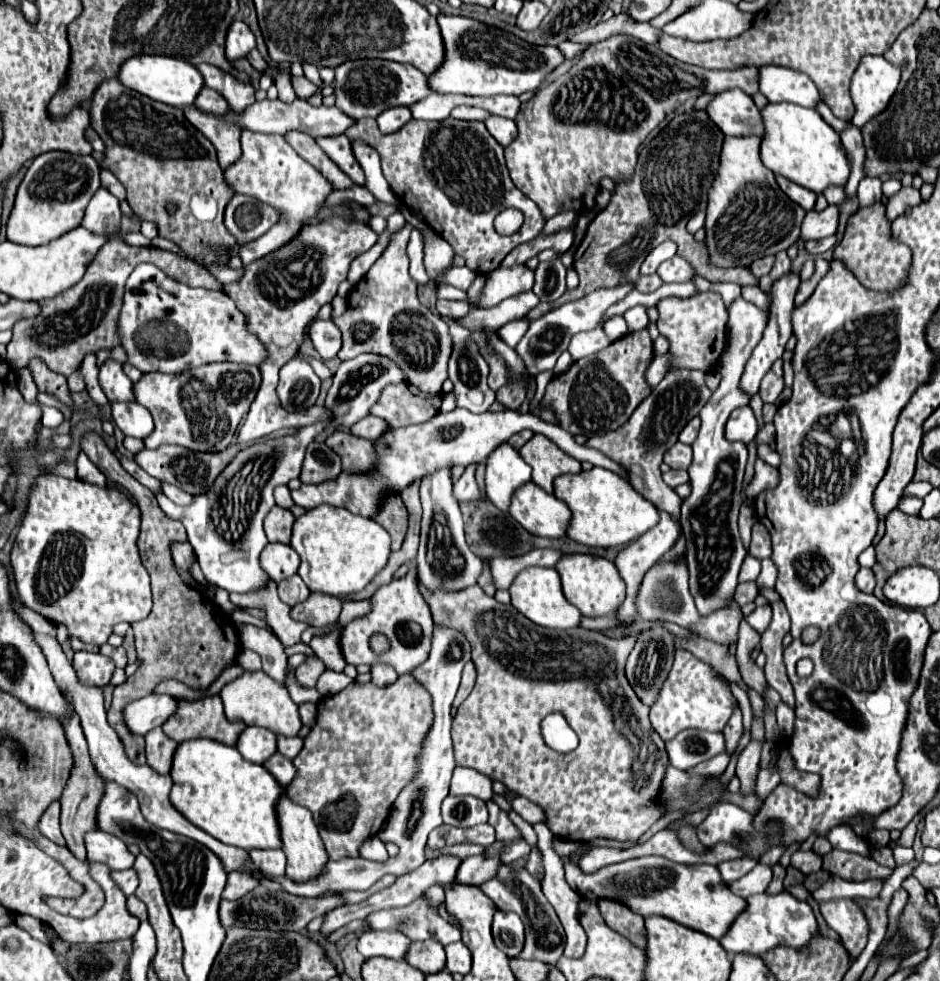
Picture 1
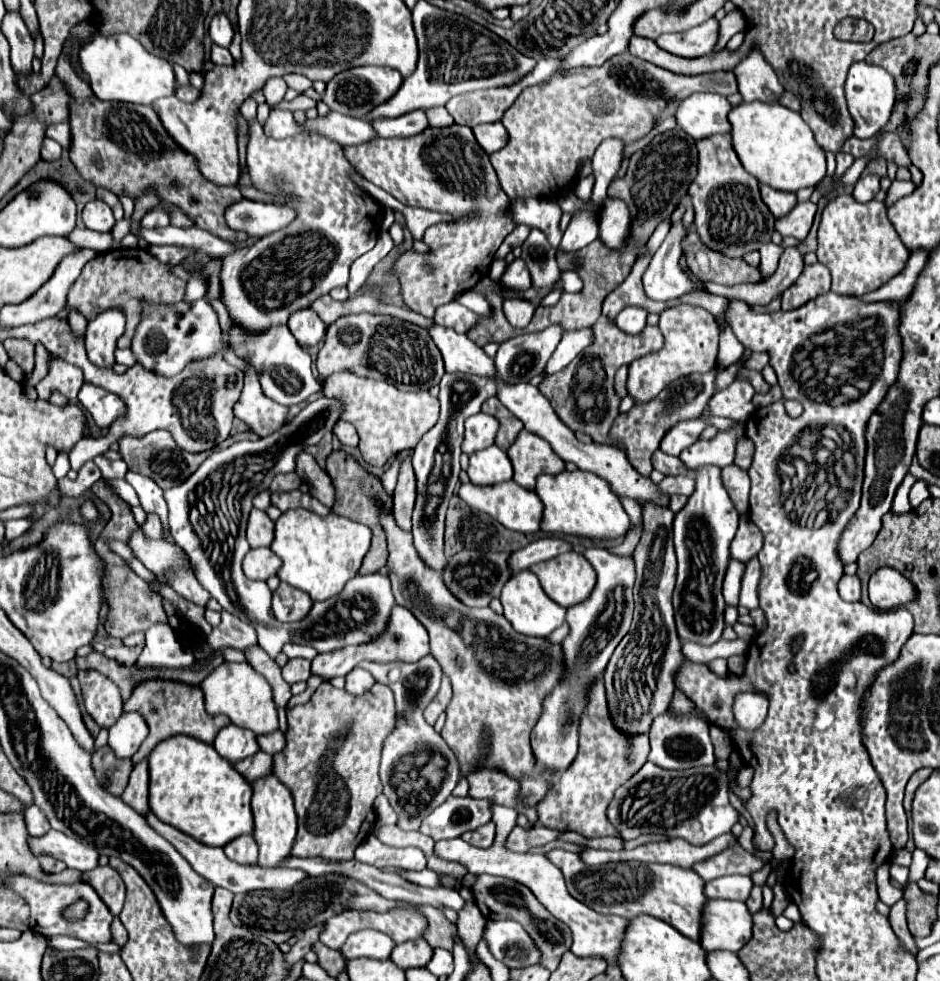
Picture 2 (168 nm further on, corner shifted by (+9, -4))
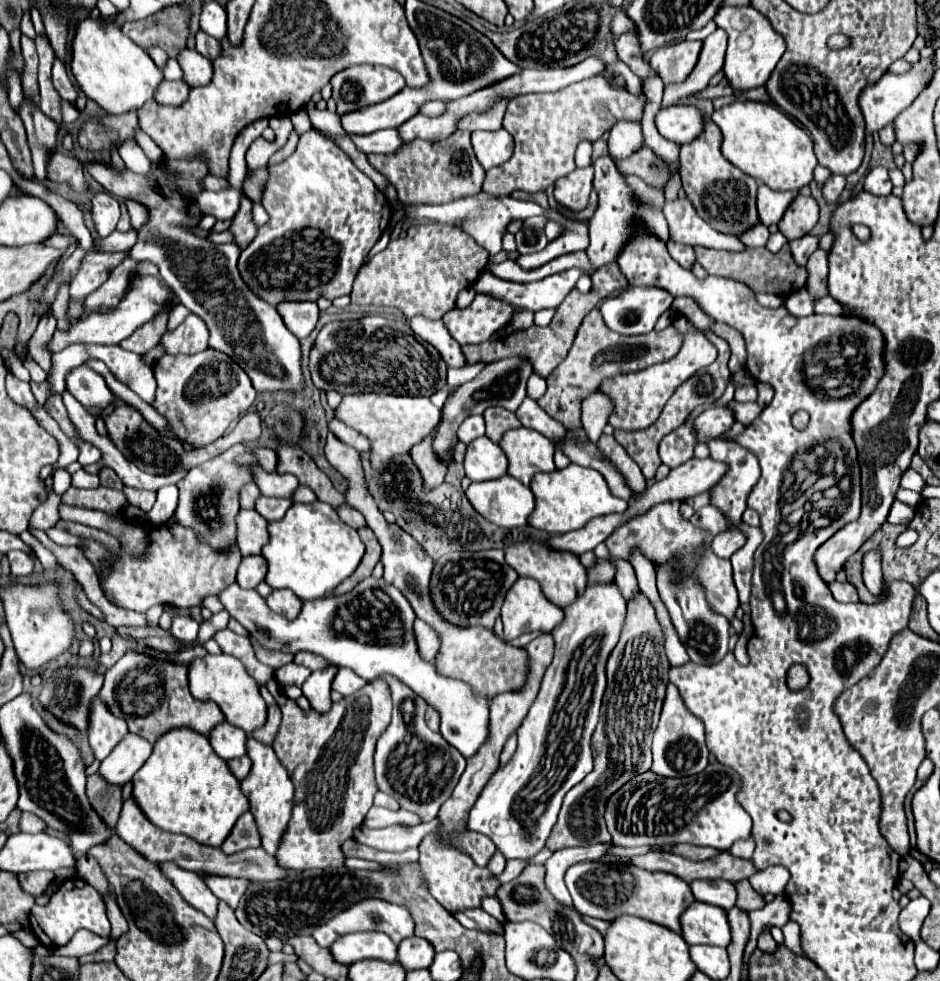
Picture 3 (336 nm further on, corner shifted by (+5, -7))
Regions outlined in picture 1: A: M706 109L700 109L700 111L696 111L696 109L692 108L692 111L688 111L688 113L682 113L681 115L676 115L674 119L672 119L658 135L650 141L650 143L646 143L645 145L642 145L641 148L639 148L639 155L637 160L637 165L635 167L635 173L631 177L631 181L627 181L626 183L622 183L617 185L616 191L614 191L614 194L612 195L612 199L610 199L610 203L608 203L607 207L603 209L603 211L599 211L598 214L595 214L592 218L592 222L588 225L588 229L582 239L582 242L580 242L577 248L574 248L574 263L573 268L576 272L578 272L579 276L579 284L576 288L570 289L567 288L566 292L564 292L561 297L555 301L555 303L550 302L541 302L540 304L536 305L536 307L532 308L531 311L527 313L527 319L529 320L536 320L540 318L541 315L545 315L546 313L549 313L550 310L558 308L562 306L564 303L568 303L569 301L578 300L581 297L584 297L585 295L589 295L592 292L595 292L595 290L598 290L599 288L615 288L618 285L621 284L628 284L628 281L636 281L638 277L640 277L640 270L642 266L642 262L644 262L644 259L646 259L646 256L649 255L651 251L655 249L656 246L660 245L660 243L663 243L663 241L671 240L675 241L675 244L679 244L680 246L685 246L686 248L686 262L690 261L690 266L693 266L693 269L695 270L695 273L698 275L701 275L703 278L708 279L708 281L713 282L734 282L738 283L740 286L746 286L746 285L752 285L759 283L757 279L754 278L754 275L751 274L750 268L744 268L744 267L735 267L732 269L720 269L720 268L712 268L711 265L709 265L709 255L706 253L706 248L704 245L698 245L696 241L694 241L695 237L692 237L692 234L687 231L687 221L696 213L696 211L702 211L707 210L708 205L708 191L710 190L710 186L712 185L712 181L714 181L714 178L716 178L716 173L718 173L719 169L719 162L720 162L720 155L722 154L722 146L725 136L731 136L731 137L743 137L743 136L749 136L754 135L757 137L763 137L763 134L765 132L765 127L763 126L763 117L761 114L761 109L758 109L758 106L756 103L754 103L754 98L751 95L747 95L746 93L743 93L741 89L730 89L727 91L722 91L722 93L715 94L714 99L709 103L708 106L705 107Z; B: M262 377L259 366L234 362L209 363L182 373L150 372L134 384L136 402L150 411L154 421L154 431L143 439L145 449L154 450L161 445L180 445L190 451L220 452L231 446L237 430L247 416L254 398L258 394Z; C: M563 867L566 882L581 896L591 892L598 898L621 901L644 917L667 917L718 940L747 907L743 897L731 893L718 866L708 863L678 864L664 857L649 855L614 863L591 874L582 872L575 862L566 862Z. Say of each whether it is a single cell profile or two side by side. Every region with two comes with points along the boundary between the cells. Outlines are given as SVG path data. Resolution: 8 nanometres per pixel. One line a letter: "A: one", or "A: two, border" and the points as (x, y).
A: two, border (705, 109), (709, 119), (725, 135)
B: one
C: one

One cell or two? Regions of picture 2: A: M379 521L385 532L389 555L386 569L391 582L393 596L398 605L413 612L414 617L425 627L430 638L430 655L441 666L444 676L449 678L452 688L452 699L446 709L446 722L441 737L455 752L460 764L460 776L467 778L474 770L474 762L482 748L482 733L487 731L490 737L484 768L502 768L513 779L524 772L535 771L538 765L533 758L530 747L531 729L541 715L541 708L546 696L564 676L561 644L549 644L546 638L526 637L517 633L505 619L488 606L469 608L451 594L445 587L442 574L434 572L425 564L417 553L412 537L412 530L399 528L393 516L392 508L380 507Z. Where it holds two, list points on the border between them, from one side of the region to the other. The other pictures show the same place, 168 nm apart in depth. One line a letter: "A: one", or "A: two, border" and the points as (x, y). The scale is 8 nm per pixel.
A: one

